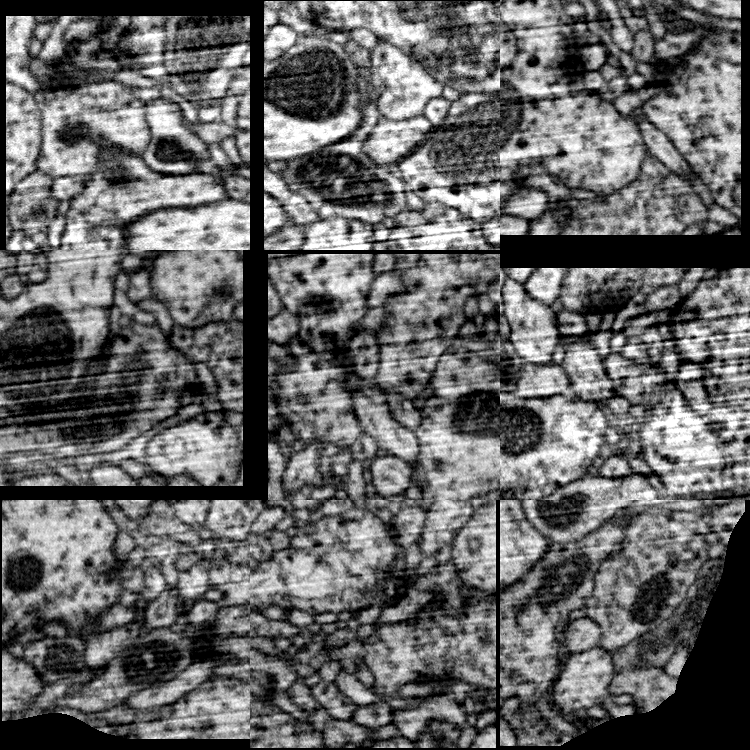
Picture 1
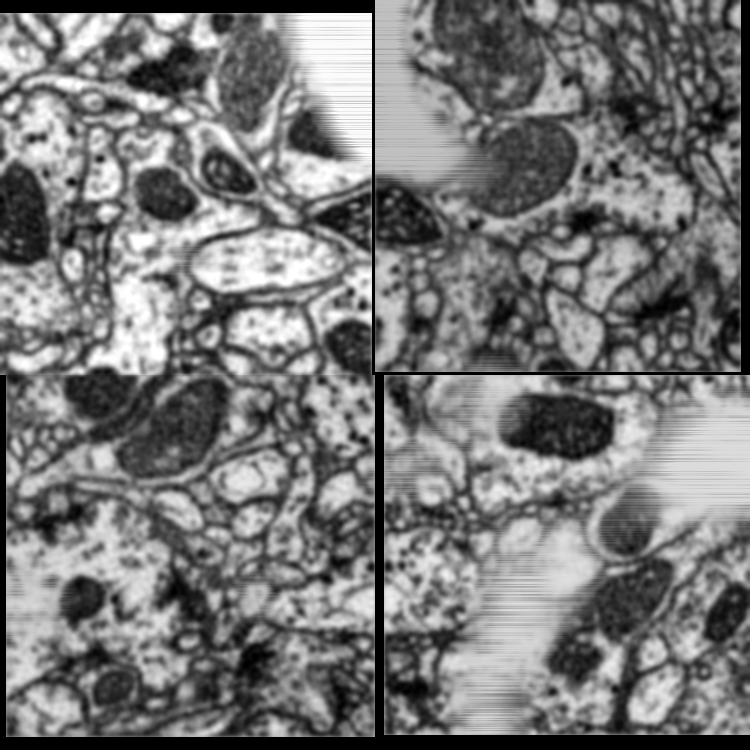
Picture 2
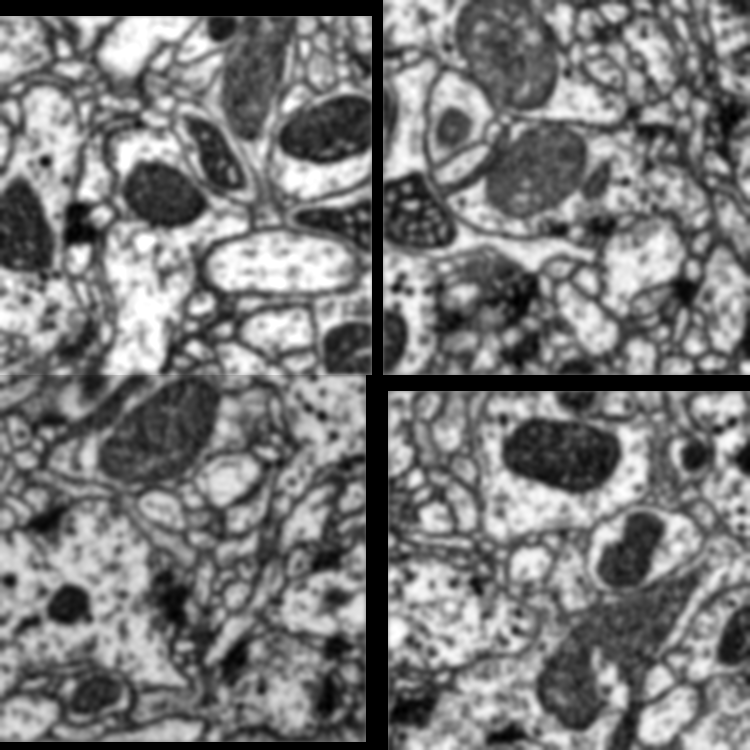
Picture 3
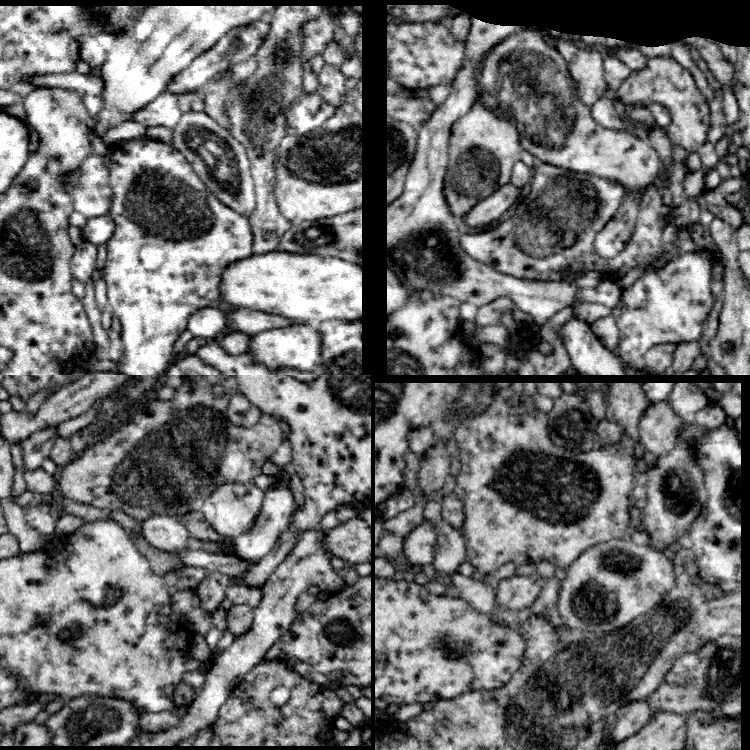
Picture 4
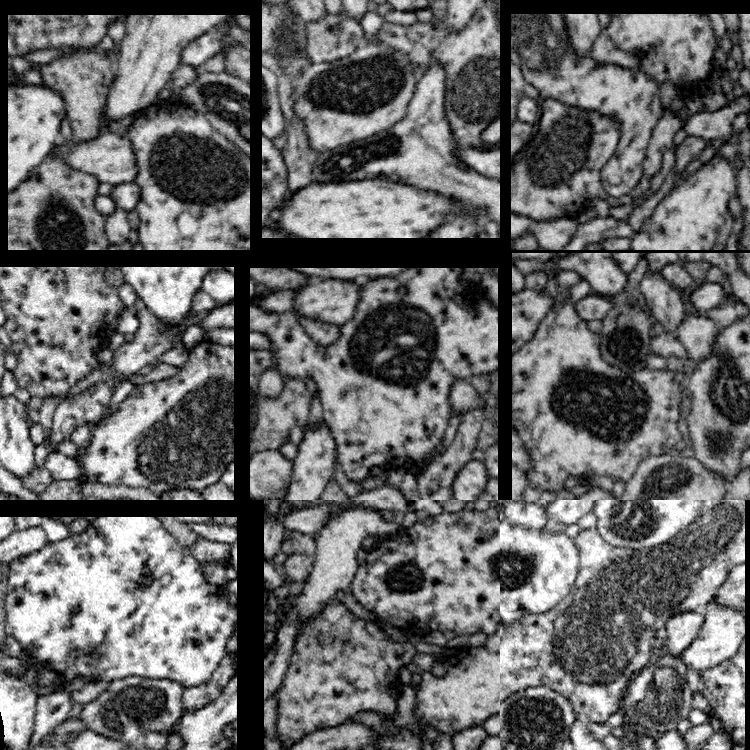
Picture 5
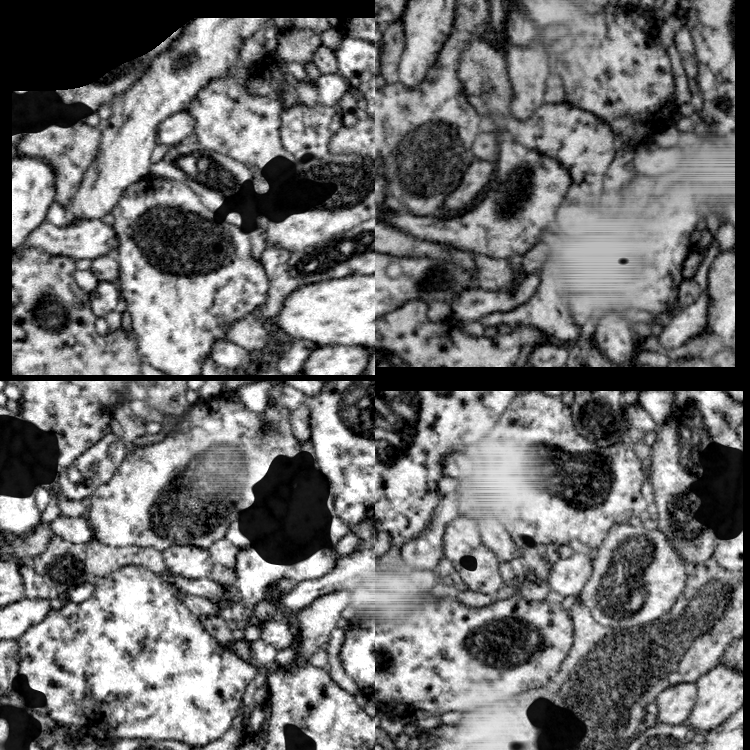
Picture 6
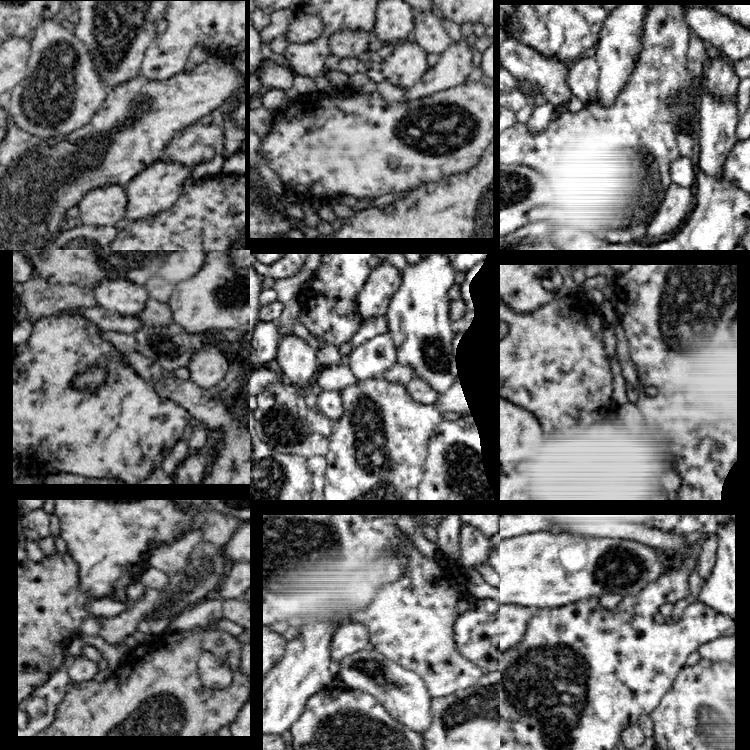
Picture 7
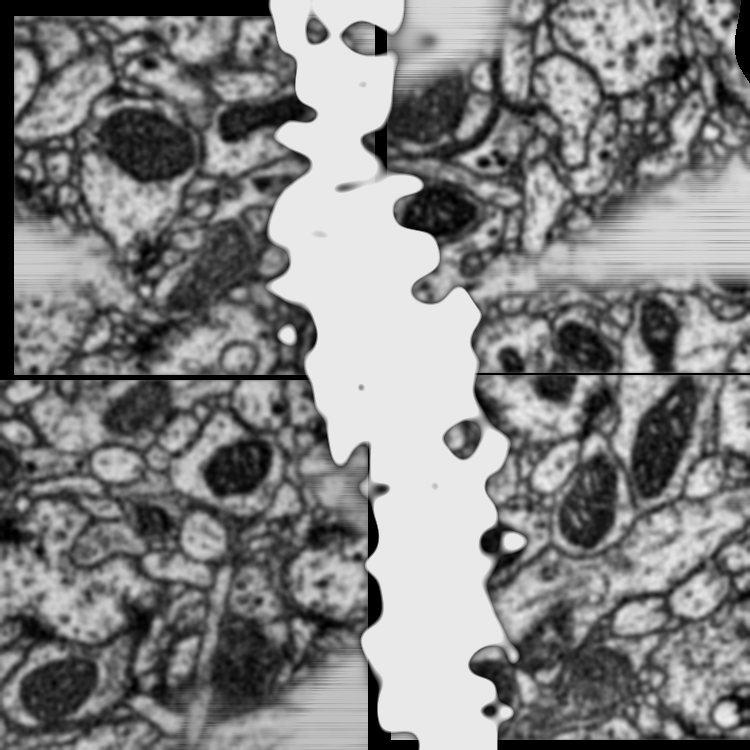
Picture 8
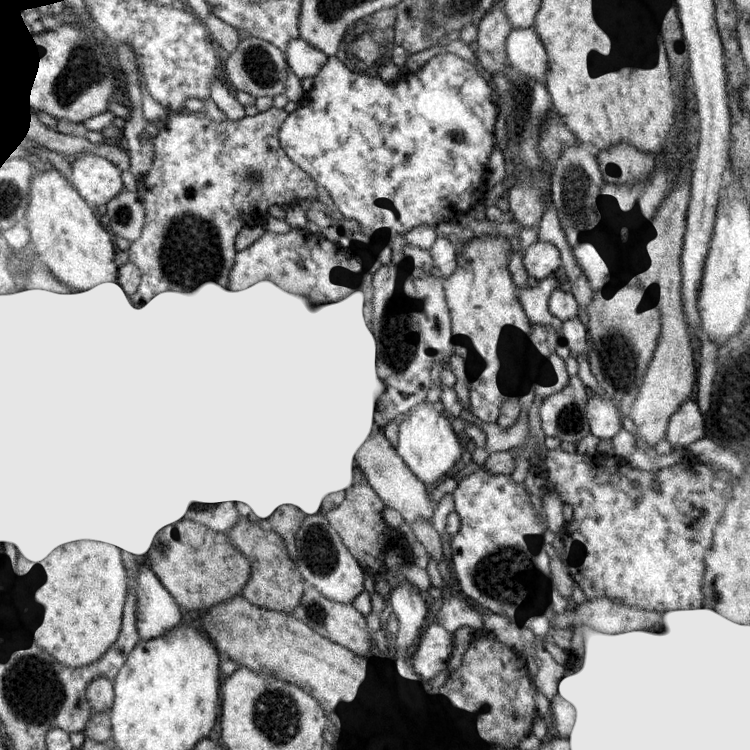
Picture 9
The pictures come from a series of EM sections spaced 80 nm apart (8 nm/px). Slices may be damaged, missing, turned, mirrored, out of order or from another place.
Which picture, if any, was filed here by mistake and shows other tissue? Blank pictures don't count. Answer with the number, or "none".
9

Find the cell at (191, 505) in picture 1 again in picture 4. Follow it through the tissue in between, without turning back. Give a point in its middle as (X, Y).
(278, 504)

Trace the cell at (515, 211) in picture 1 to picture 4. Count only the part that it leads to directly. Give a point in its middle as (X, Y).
(417, 236)

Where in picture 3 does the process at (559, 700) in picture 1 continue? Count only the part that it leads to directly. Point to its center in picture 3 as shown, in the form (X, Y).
(659, 722)

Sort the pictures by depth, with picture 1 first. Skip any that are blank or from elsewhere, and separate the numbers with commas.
1, 2, 3, 4, 5, 6, 7, 8

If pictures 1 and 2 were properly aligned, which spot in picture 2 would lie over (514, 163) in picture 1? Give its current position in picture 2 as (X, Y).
(571, 208)

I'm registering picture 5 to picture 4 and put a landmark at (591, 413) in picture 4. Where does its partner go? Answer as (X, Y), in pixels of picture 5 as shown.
(637, 330)

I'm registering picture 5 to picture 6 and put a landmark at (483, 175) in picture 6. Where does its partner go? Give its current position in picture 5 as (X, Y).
(529, 134)

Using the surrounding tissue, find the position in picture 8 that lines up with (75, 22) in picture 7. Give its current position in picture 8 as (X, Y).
(617, 433)

